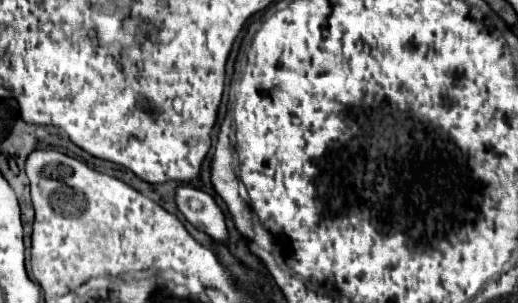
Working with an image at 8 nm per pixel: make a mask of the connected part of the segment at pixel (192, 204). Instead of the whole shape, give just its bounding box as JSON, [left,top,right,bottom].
[177,186,229,242]

